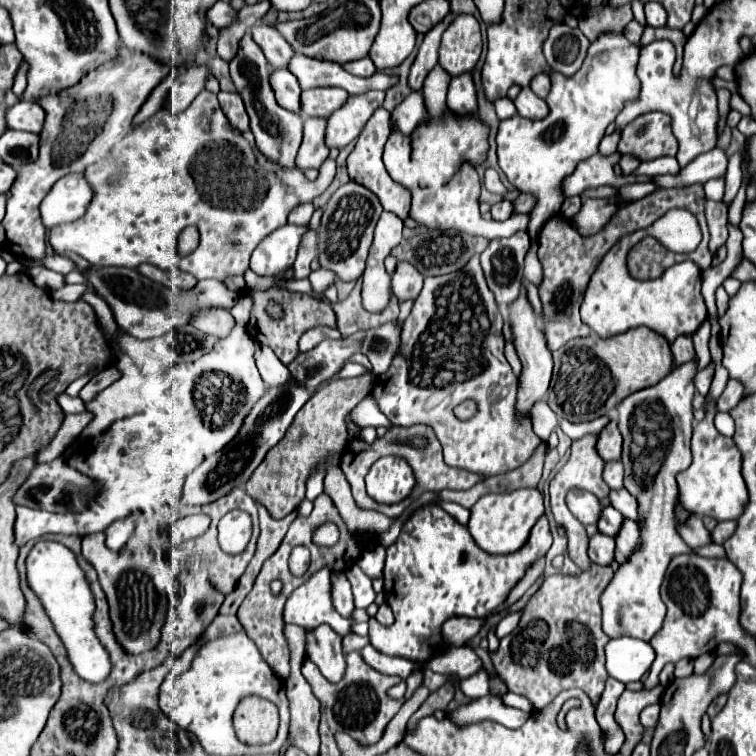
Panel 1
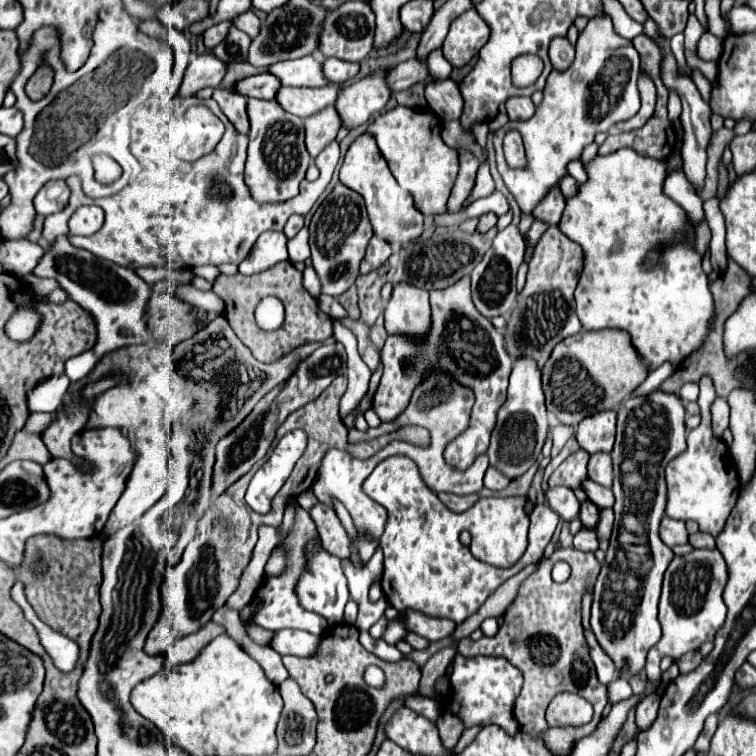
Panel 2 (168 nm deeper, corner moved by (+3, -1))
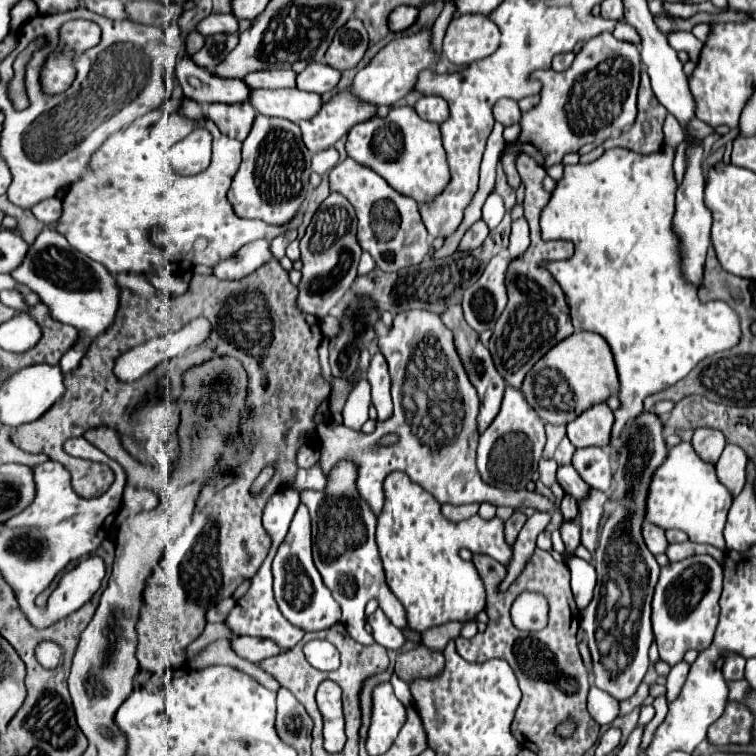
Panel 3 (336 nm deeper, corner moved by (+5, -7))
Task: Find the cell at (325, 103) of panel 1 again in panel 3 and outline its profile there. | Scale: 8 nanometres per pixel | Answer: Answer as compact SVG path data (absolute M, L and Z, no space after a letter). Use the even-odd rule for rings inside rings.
M279 88L279 90L251 90L251 104L257 108L257 112L265 116L285 118L299 124L301 120L313 118L315 112L321 110L323 100L315 92Z

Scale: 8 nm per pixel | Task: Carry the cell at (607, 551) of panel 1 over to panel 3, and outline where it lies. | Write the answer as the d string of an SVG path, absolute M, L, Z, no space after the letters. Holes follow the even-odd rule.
M573 520L573 522L563 522L561 526L561 538L567 546L567 552L575 552L575 548L581 544L581 528L579 528L579 522Z

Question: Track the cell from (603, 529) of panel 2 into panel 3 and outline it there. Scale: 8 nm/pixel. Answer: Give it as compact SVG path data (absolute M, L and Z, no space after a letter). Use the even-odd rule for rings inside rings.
M591 490L591 496L579 504L579 524L581 524L581 544L593 554L597 540L599 540L599 528L601 518L605 512L607 494Z

